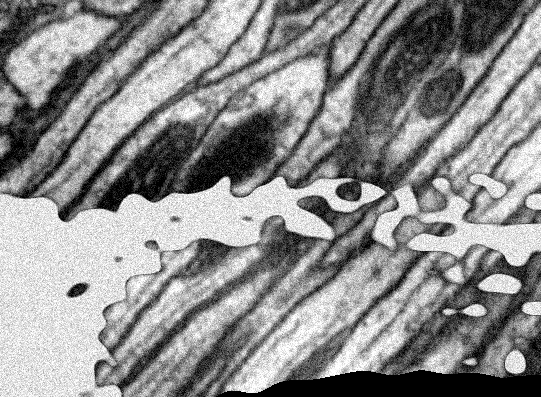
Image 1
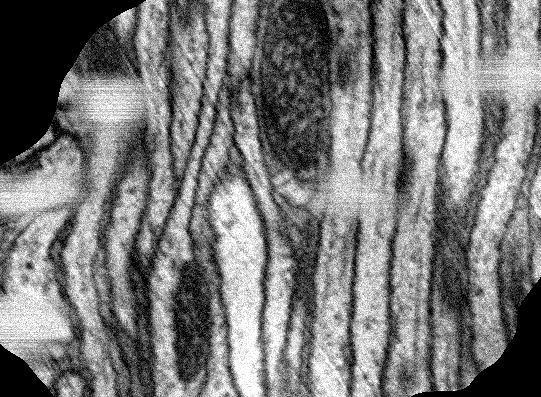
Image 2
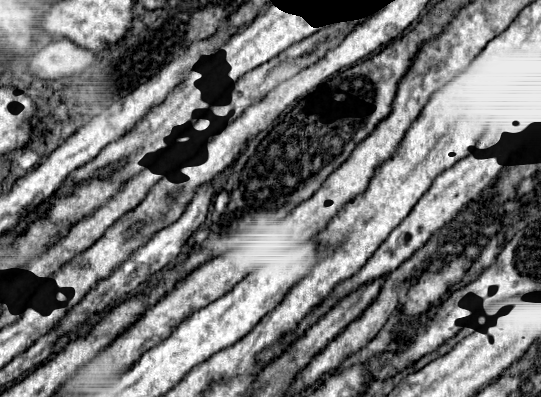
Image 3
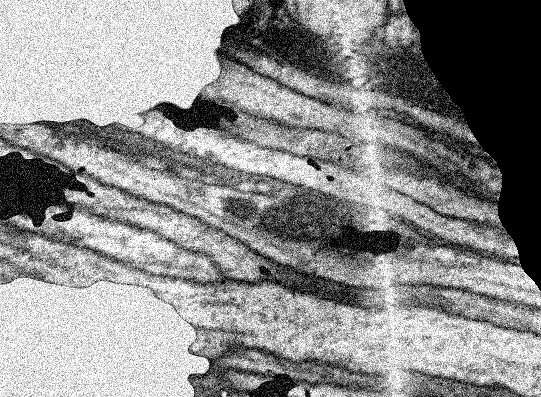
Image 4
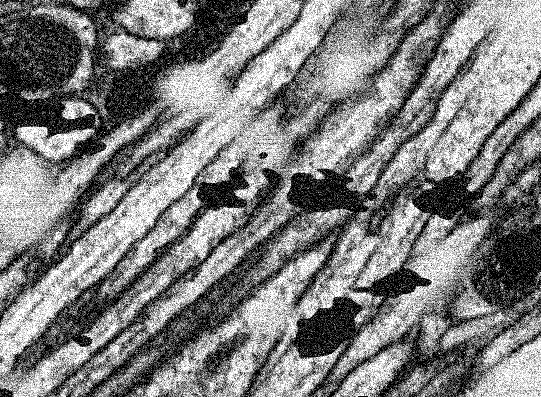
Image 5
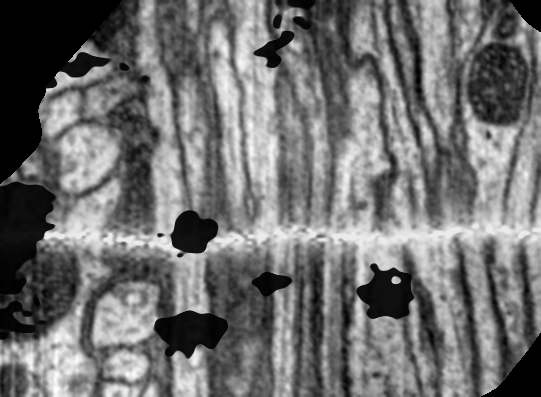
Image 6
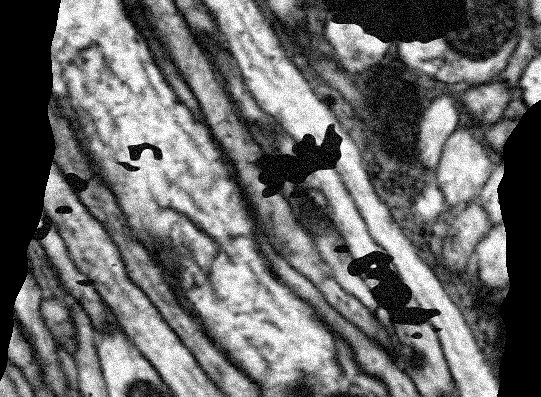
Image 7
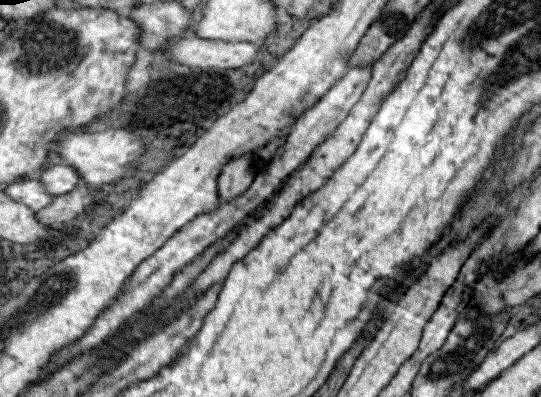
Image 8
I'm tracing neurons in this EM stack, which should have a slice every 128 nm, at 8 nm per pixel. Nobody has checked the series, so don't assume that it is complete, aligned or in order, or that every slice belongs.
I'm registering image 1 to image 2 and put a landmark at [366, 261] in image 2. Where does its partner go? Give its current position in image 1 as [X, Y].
[329, 257]

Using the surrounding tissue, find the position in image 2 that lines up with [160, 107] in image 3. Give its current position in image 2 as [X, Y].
[168, 177]

